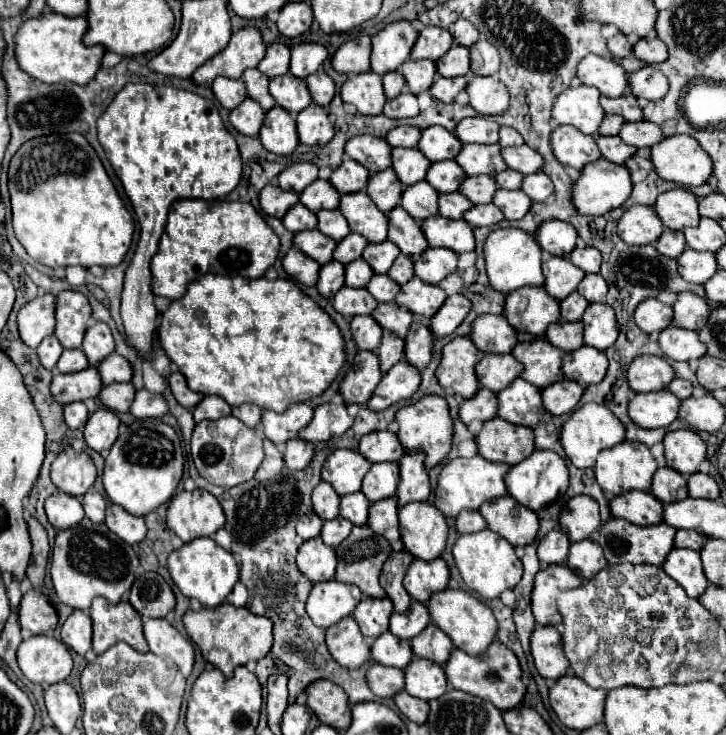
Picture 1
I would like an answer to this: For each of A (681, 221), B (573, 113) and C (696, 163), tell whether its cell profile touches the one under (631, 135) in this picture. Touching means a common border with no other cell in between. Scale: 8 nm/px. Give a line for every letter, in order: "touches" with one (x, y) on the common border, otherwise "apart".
A: apart
B: apart
C: touches (658, 142)

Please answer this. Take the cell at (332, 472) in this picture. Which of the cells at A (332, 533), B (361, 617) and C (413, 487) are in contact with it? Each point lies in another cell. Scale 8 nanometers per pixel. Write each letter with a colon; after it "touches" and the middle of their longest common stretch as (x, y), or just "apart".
A: apart
B: apart
C: apart

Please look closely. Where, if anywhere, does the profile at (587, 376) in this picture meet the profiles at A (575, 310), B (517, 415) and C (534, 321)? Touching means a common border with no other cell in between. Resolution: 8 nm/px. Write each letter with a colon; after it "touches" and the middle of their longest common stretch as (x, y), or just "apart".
A: apart
B: apart
C: apart

